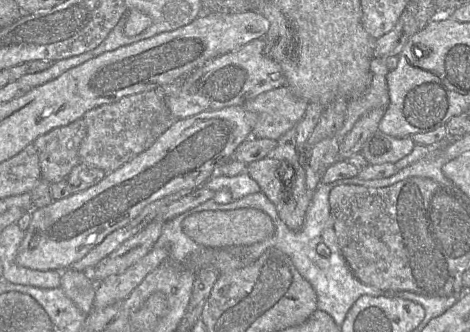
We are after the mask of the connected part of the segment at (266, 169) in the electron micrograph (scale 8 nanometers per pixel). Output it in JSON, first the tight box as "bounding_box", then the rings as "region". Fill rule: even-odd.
{"bounding_box":[246,157,291,207],"region":[[[266,157],[247,164],[246,168],[246,173],[260,186],[260,191],[277,207],[282,203],[285,192],[280,189],[283,185],[280,180],[281,173],[284,174],[284,181],[291,182],[290,171],[280,163],[283,162],[273,157]]]}

